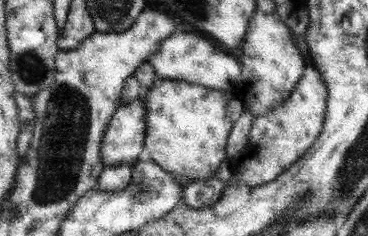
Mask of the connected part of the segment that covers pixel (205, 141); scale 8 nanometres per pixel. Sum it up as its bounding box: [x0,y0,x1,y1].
[142,79,243,182]

